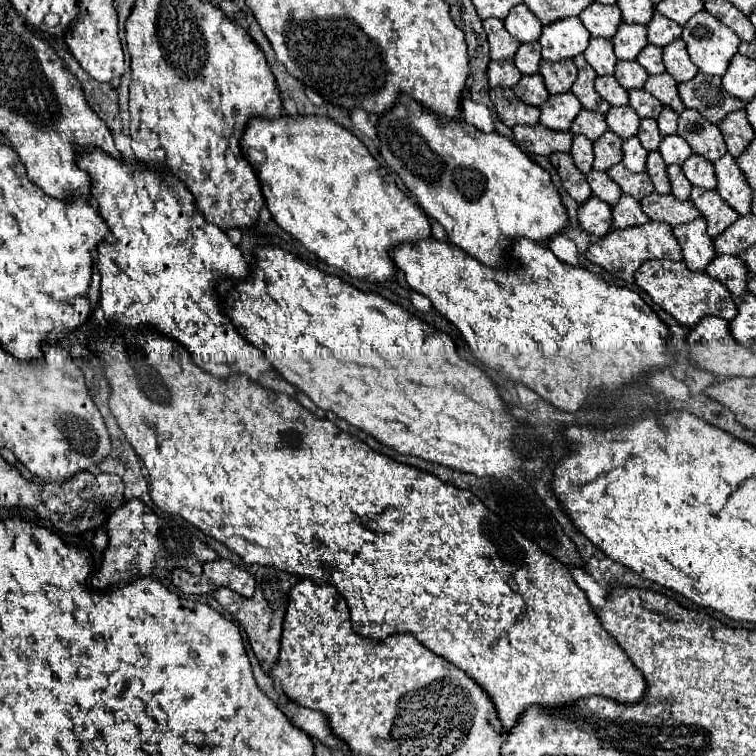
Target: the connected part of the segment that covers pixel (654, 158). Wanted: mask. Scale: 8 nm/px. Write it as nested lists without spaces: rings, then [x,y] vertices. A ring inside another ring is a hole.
[[[658,151],[648,153],[646,173],[648,173],[650,179],[652,179],[652,183],[654,183],[654,187],[656,187],[656,193],[660,193],[660,195],[670,193],[670,181],[666,179],[666,165],[664,165],[662,155],[660,155]]]

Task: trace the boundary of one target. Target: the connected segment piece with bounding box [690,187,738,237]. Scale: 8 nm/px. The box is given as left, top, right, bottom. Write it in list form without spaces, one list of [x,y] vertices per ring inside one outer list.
[[[692,187],[690,201],[706,219],[710,237],[720,235],[726,227],[730,227],[734,223],[734,219],[738,219],[736,211],[730,211],[730,207],[726,207],[726,203],[722,203],[722,197],[714,189],[706,191],[702,187]]]

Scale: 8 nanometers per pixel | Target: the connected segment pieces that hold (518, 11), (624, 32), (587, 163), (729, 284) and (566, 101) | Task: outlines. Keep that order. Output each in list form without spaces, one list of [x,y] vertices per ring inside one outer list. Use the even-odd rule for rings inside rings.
[[[524,3],[510,9],[508,17],[504,19],[504,25],[506,25],[508,33],[520,43],[538,41],[540,33],[542,33],[542,23],[534,17],[532,11],[528,11],[528,7]]]
[[[622,23],[612,37],[614,53],[620,61],[634,61],[636,55],[648,45],[646,39],[646,27],[644,25],[630,25]]]
[[[572,135],[570,155],[572,155],[572,159],[574,159],[574,165],[576,165],[582,173],[588,173],[588,171],[592,169],[592,159],[594,159],[592,141],[586,139],[584,135]]]
[[[716,255],[712,259],[710,267],[706,267],[706,273],[726,285],[726,289],[734,295],[742,295],[746,291],[746,267],[742,267],[742,261],[734,255]]]
[[[572,93],[550,95],[540,107],[540,123],[552,131],[568,131],[580,109],[582,105]]]

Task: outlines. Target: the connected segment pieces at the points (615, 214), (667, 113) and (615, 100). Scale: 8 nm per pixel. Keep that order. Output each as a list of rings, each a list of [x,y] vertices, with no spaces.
[[[622,195],[620,201],[612,207],[612,227],[614,229],[644,225],[646,221],[650,221],[650,219],[638,207],[638,201],[634,197],[630,197],[630,195]]]
[[[664,107],[662,113],[656,119],[660,135],[672,135],[672,133],[676,133],[676,119],[678,119],[678,115],[670,107]]]
[[[614,75],[596,77],[594,87],[596,87],[596,91],[600,93],[600,97],[606,99],[610,105],[614,105],[614,107],[628,105],[628,91],[614,79]]]

